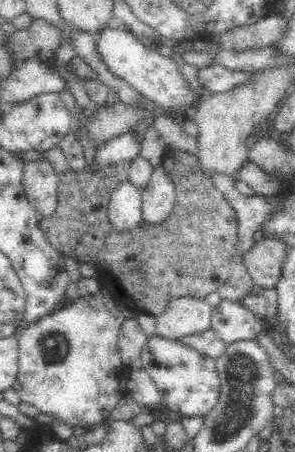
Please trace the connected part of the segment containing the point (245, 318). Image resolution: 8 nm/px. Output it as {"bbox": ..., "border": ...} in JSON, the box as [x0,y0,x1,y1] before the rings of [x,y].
{"bbox":[211,299,269,347],"border":[[[221,299],[221,303],[211,311],[211,327],[217,338],[223,340],[225,347],[243,340],[255,340],[263,331],[269,330],[267,317],[257,317],[245,305],[229,299]]]}

